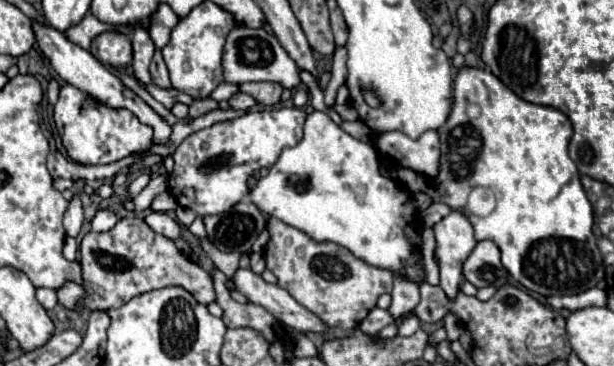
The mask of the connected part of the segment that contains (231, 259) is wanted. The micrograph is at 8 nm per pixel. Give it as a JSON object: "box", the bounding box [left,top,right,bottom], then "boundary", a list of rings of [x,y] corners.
{"box":[199,237,241,291],"boundary":[[[199,237],[199,245],[201,245],[201,249],[213,259],[215,267],[225,273],[225,277],[227,277],[227,287],[233,291],[233,289],[235,289],[233,275],[235,275],[235,271],[239,269],[239,257],[241,257],[241,255],[219,251],[207,237]]]}

